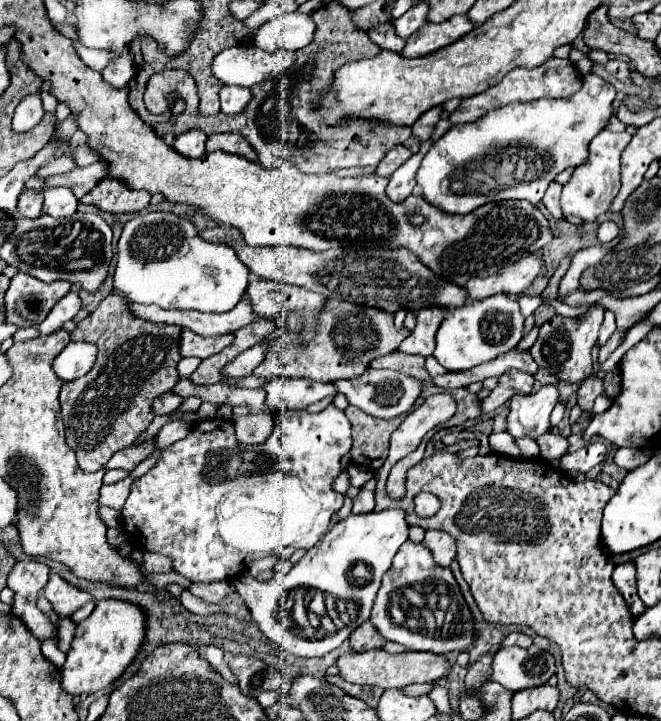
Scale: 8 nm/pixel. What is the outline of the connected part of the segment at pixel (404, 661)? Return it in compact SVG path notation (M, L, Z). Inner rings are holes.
M372 649L364 653L346 653L336 659L336 667L340 669L340 677L348 683L358 683L358 685L376 685L382 689L402 689L412 683L428 683L428 681L438 681L448 675L450 663L446 661L444 655L434 655L434 653L386 653L384 649Z

